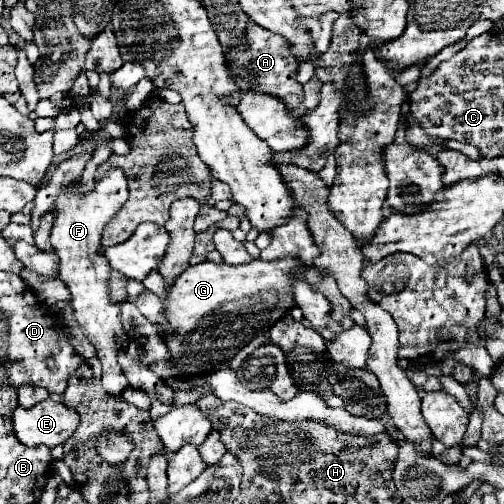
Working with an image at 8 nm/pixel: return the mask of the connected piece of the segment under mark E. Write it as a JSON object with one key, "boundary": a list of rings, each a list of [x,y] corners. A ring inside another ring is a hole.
{"boundary":[[[52,399],[40,401],[30,409],[18,405],[12,411],[16,439],[28,447],[60,445],[74,433],[78,423],[80,417],[76,411],[68,409],[64,403],[54,403]]]}

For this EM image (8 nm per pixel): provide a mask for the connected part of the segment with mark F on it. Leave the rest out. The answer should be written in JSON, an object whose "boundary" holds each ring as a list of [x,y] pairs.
{"boundary":[[[112,167],[98,181],[94,181],[94,189],[88,193],[80,191],[82,183],[74,183],[70,187],[62,187],[56,199],[54,209],[54,227],[50,233],[50,243],[60,257],[60,279],[66,283],[70,291],[70,305],[74,309],[74,319],[80,329],[88,337],[88,341],[96,347],[96,355],[102,361],[102,385],[110,395],[122,393],[128,387],[126,377],[116,361],[118,349],[126,349],[126,331],[122,331],[120,307],[110,301],[106,295],[106,279],[112,273],[110,263],[98,255],[102,227],[112,219],[112,215],[122,207],[128,199],[128,181],[122,169]]]}

